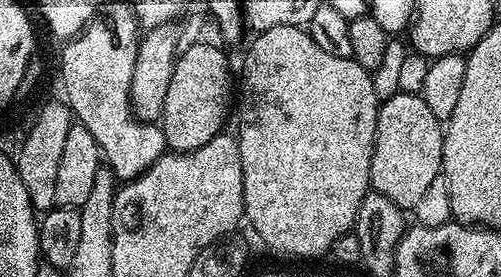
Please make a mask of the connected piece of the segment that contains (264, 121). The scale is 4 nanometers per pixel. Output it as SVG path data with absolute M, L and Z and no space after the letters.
M288 25L287 27L271 27L260 30L257 37L249 45L245 53L245 74L241 81L241 98L235 101L235 117L237 113L237 146L241 156L241 170L243 171L243 203L245 204L244 220L249 221L251 228L257 232L257 237L269 249L277 253L286 253L289 257L321 257L332 250L344 233L350 232L356 226L359 215L359 205L366 193L370 192L369 172L371 171L371 159L375 147L375 135L377 134L377 111L379 108L379 96L373 86L370 70L364 69L358 61L352 57L340 57L323 51L315 39L300 25Z

